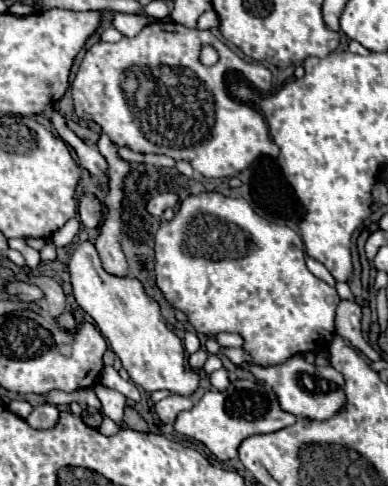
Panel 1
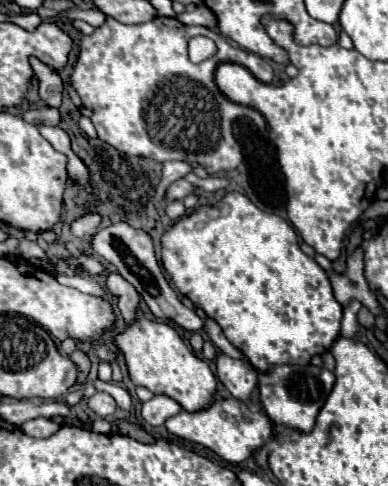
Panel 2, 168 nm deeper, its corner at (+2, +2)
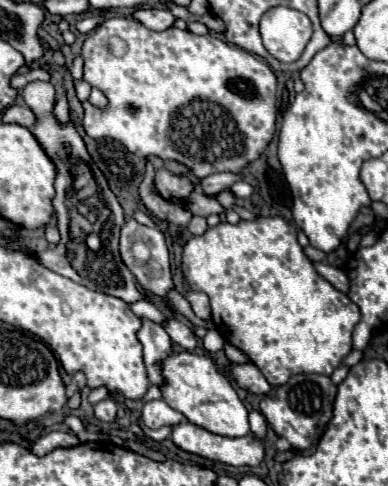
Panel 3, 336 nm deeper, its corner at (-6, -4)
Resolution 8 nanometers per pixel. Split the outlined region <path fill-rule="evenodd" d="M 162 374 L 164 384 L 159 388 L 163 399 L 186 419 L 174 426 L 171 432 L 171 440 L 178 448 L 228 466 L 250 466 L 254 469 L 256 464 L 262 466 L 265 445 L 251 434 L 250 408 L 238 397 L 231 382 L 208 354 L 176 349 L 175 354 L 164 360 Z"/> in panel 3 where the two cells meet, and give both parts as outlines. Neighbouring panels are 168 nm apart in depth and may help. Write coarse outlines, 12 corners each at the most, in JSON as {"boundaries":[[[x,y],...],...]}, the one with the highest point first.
{"boundaries":[[[176,349],[163,399],[218,436],[251,433],[249,406],[208,354]],[[187,420],[171,440],[184,452],[256,469],[264,443],[251,433],[218,436]]]}

